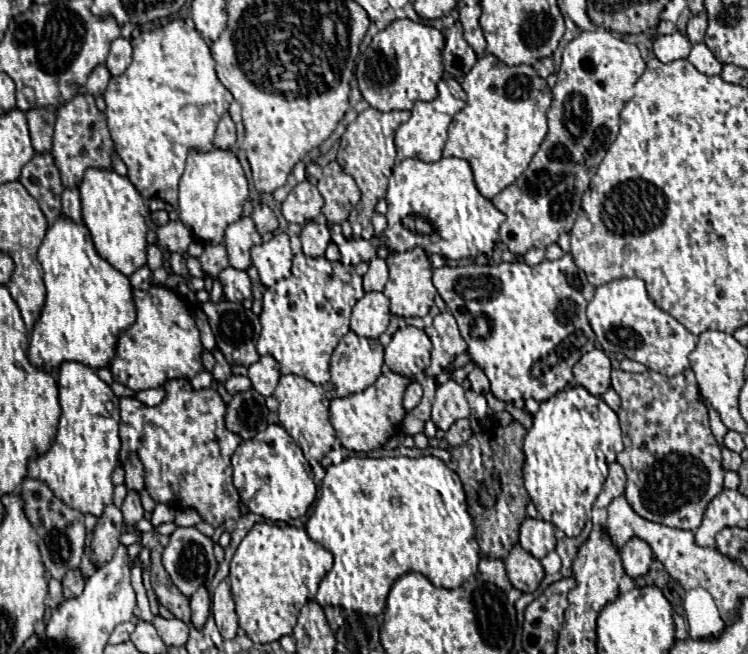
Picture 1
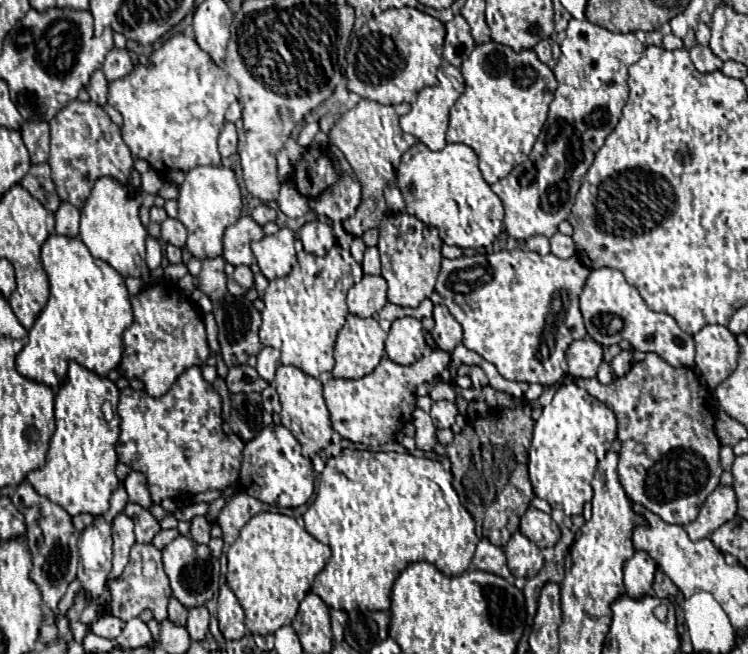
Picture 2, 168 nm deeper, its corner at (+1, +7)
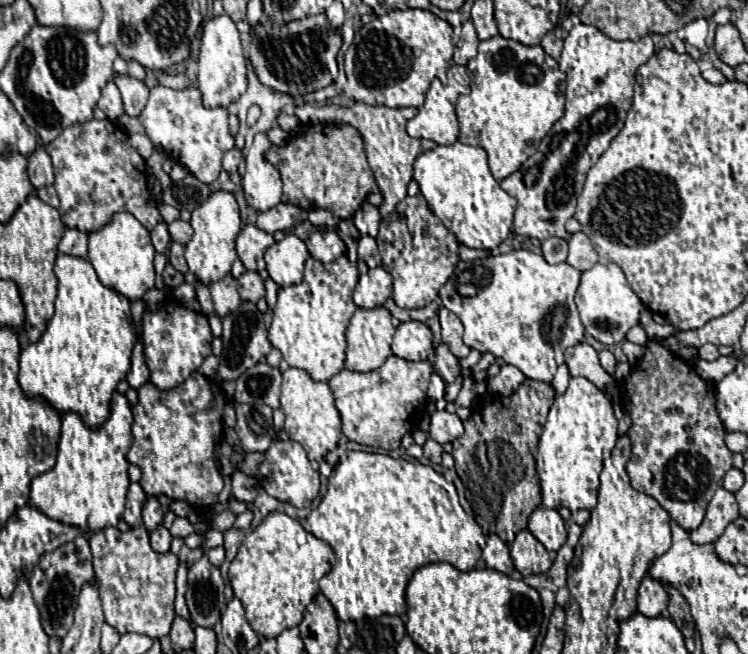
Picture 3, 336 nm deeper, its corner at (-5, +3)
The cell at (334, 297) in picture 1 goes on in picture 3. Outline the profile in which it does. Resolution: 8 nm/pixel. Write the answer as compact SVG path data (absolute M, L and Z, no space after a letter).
M346 255L328 265L310 257L305 263L302 283L282 287L278 291L278 301L272 309L274 319L268 329L268 339L272 347L280 349L284 361L290 367L304 369L314 381L328 381L344 369L344 333L350 317L356 311L352 291L358 279L357 263L350 261Z

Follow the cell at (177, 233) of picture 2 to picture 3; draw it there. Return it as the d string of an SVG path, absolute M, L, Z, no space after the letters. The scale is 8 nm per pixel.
M180 219L172 221L172 223L168 225L168 231L170 231L172 241L176 241L176 243L180 243L180 245L186 245L186 243L190 241L192 233L194 233L192 227L190 227L186 221L180 221Z

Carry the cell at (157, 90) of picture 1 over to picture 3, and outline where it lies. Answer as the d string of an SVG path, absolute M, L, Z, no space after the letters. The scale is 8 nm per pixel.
M196 83L186 89L170 89L156 85L150 89L146 107L142 109L138 121L144 127L146 137L156 149L164 151L170 159L184 165L198 181L212 185L222 171L222 157L234 147L234 135L228 129L228 109L214 107L206 109L202 105L202 93Z

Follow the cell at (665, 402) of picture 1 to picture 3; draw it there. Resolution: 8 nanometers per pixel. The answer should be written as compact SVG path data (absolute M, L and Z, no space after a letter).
M648 341L646 355L632 369L630 379L624 383L622 401L632 419L628 431L632 441L632 457L626 465L630 483L634 489L654 497L682 529L696 529L702 523L706 507L716 489L722 487L726 471L732 467L732 453L724 445L724 425L714 405L714 387L702 381L700 375L668 347L656 341Z

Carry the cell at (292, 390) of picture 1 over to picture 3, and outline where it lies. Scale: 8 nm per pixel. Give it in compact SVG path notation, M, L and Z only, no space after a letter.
M286 369L282 373L282 409L286 413L284 431L290 435L290 439L298 441L310 461L320 461L326 453L336 449L338 439L342 435L340 431L340 413L334 405L334 395L328 387L328 383L312 381L310 375L304 369Z

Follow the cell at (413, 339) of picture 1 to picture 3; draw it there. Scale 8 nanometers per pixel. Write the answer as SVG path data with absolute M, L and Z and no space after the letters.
M406 321L396 327L392 351L406 361L434 361L432 331L420 321Z

